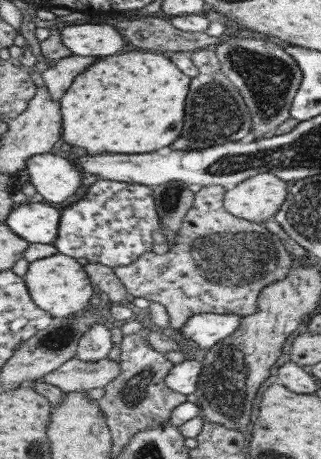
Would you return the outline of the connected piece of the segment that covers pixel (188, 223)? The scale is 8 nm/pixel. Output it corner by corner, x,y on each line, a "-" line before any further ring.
219,184
201,186
193,193
191,207
183,216
175,243
167,251
167,255
148,252
132,265
116,269
117,277
129,294
165,307
168,325
173,329
182,329
193,315
199,313
236,314
239,317
256,313
255,301
259,293
271,283
282,281
294,265
293,258
284,249
279,237
270,233
263,223
232,216
223,208
223,193
225,190

